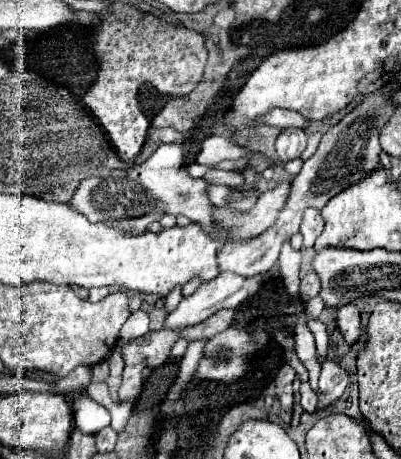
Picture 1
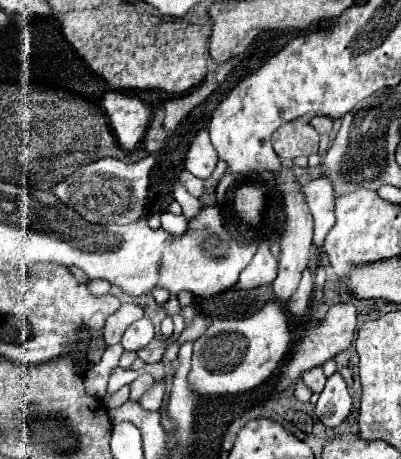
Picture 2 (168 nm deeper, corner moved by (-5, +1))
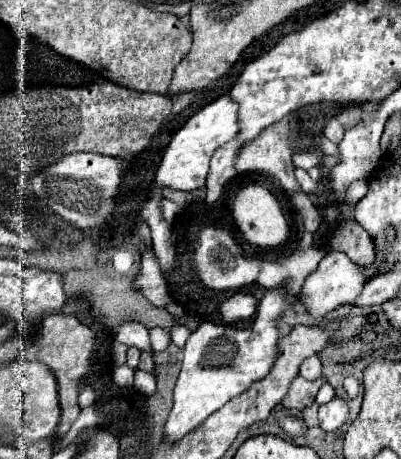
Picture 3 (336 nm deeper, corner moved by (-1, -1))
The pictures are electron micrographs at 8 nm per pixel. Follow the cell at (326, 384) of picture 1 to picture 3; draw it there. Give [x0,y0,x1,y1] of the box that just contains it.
[318,399,348,431]

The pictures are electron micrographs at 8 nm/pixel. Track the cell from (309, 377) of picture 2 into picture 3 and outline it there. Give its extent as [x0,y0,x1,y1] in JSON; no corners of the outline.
[300,355,322,381]

